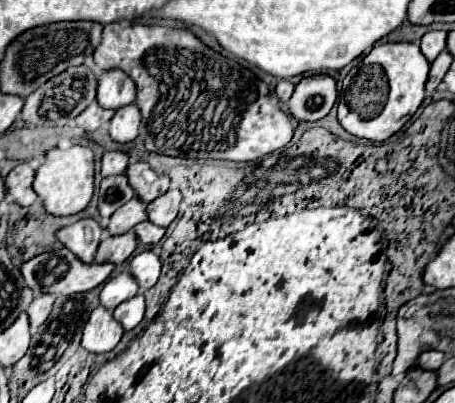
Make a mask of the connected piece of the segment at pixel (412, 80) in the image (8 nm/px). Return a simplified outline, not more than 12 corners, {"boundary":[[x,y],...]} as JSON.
{"boundary":[[416,44],[374,46],[350,72],[340,124],[384,142],[422,104]]}

